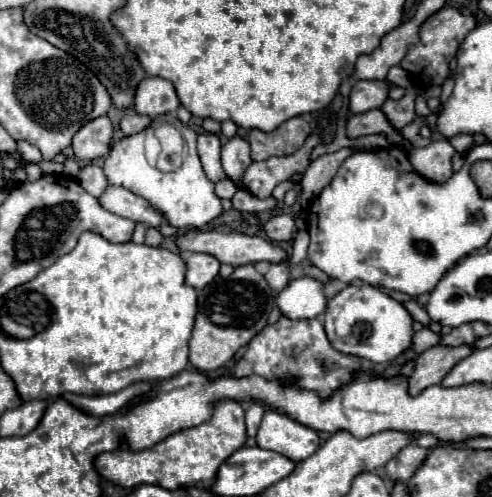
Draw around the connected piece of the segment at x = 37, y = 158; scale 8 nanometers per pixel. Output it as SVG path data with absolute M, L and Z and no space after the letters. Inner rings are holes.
M19 142L19 152L21 152L21 156L23 156L25 162L41 162L43 160L41 152L35 146L27 144L27 142Z

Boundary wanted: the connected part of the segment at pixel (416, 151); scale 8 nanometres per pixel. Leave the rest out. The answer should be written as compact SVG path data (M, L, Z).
M433 140L425 148L413 148L409 152L409 160L415 166L419 174L423 174L427 180L433 182L445 182L451 178L451 158L455 154L455 148L449 140Z

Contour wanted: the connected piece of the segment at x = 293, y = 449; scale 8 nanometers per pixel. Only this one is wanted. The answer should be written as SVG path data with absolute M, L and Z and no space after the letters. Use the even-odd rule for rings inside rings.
M267 410L257 432L257 446L279 452L293 462L303 462L319 448L319 436L285 414Z

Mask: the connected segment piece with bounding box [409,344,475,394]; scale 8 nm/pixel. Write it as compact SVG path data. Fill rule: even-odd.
M469 344L463 346L433 346L419 354L417 366L409 376L409 394L419 394L427 386L439 384L447 372L463 358L467 358L475 348Z

